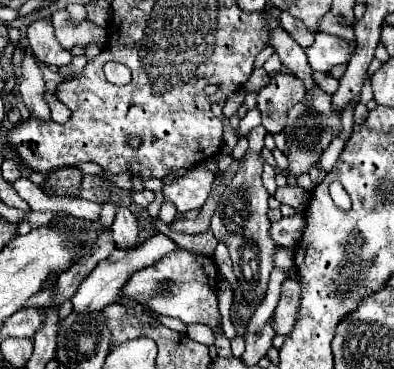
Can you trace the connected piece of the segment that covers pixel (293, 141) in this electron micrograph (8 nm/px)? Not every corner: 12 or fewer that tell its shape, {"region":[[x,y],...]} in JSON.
{"region":[[313,86],[287,112],[289,172],[309,172],[341,134],[333,96]]}

